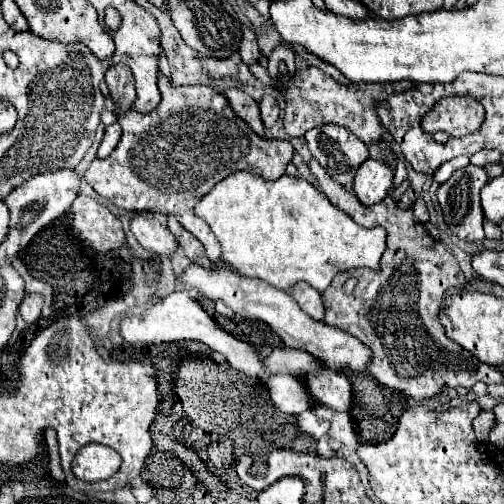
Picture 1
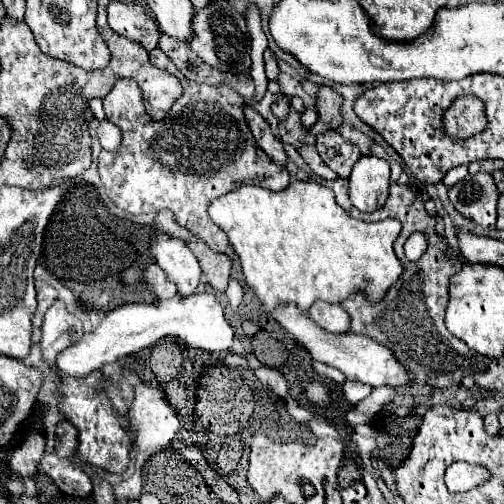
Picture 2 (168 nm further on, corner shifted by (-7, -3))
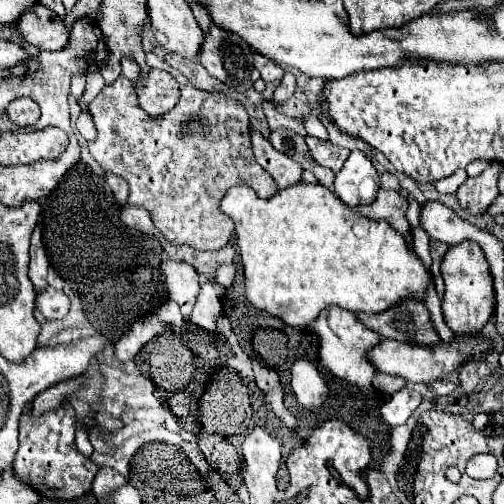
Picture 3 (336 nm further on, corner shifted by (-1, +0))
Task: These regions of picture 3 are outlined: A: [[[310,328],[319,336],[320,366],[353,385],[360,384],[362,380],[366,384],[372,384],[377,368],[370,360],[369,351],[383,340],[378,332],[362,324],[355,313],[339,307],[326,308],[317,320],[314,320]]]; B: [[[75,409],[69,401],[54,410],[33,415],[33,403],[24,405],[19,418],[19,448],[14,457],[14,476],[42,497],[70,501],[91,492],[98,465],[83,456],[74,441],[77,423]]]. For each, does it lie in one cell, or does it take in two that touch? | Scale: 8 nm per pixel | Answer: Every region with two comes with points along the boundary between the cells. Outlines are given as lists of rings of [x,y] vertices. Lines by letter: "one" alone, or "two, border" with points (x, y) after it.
A: one
B: one

